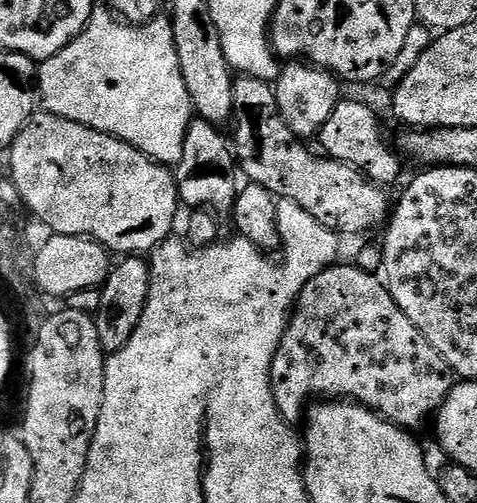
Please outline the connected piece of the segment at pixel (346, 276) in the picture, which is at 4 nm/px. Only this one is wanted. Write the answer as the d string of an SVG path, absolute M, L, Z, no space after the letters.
M335 264L320 272L298 293L270 373L280 416L286 422L298 424L305 419L312 400L353 400L375 410L393 426L418 432L429 418L431 421L437 415L450 395L450 389L456 385L455 372L448 360L428 344L424 332L404 316L377 273L361 270L357 264L342 265Z

